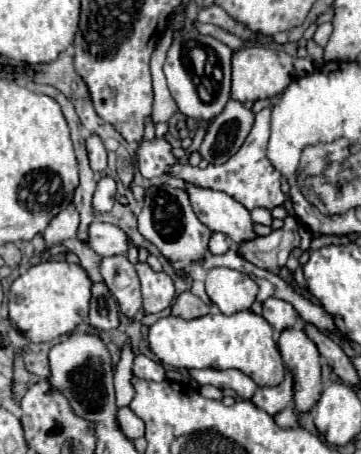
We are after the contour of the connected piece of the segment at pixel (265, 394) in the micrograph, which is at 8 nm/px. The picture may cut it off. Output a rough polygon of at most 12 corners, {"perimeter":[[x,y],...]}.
{"perimeter":[[293,376],[275,388],[257,388],[253,404],[269,416],[291,406]]}

